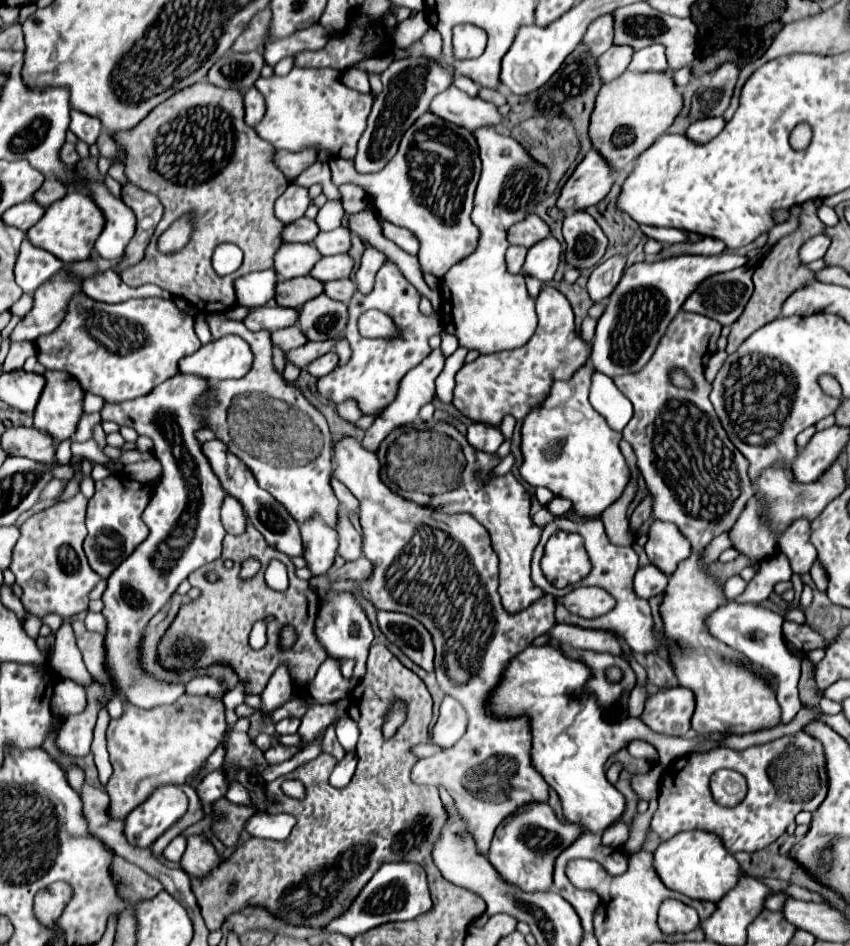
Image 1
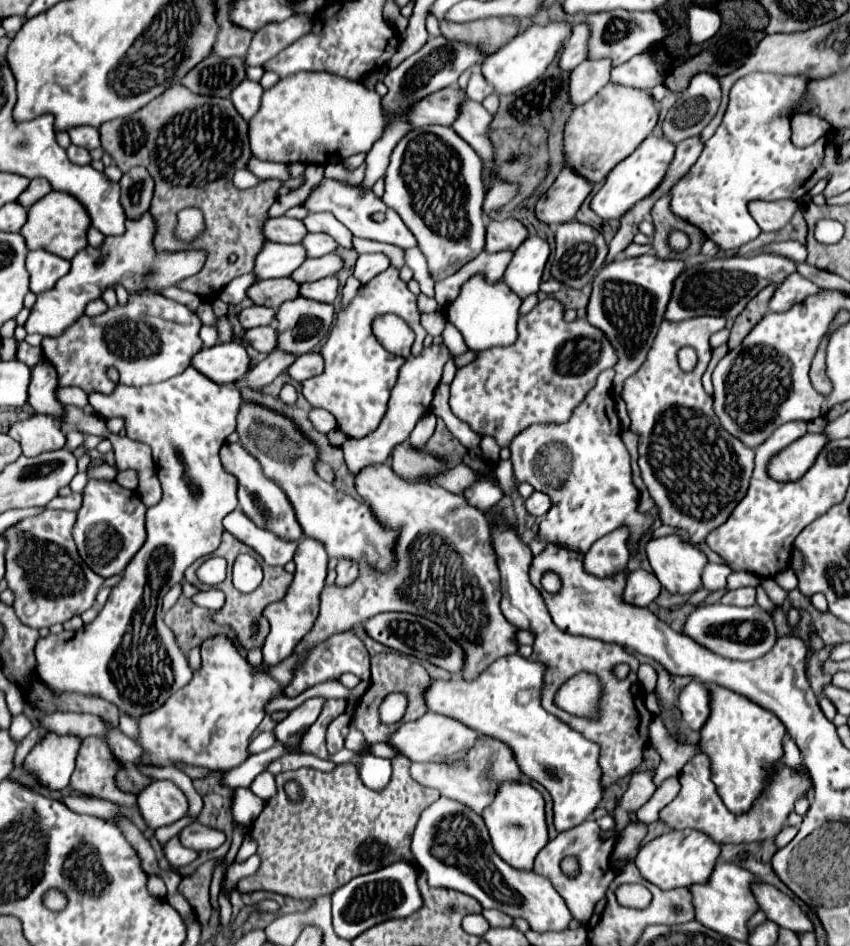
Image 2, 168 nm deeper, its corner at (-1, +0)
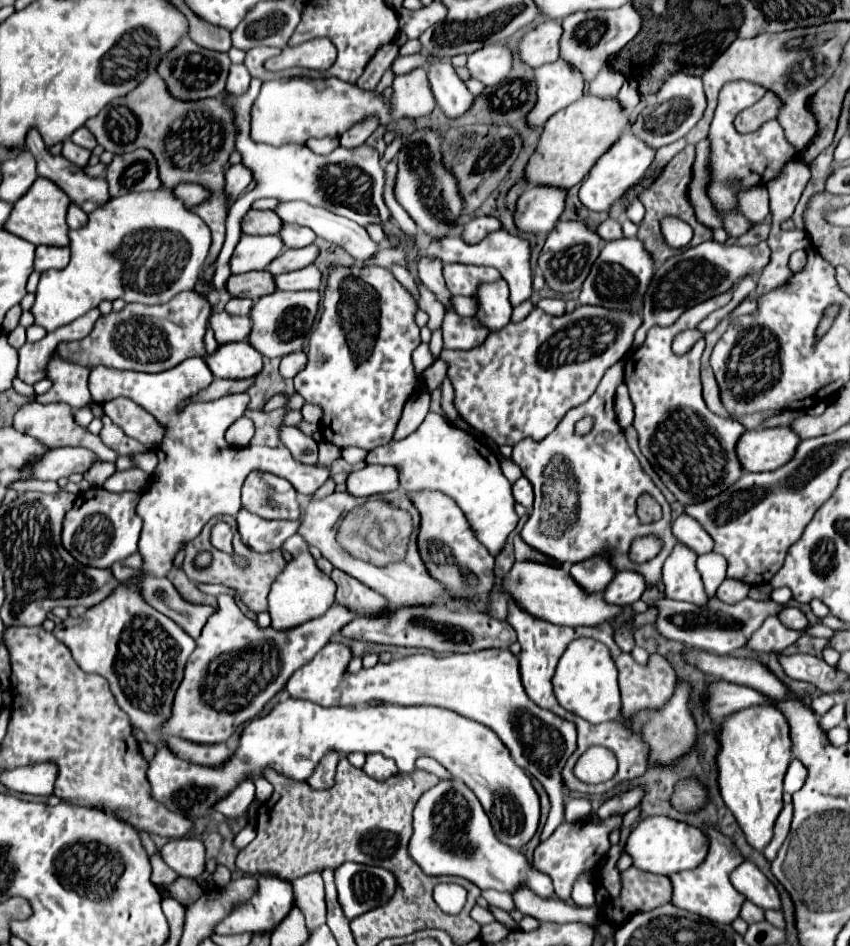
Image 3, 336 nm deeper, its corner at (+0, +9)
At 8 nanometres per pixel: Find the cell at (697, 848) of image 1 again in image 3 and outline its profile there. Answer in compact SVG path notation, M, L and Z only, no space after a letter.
M646 817L640 819L638 825L632 829L628 841L626 841L626 851L632 857L632 865L648 871L648 873L658 873L658 875L672 875L678 871L690 871L696 869L708 855L708 837L704 831L698 827L692 827L684 821L676 821L670 817Z

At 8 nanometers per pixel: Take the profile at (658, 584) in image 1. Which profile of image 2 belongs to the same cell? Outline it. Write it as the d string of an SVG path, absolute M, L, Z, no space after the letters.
M645 570L627 572L627 586L623 590L623 600L631 606L645 608L659 596L661 584L655 578L655 574L649 574Z

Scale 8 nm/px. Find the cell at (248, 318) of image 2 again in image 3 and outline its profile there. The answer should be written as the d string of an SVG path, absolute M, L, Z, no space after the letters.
M230 299L226 305L226 311L230 315L250 315L254 301L250 299Z

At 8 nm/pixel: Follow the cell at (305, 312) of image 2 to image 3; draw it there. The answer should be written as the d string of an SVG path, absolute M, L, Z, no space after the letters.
M274 291L272 295L264 295L252 307L252 333L250 345L256 347L266 357L284 357L302 349L304 335L312 329L316 313L320 307L320 293L318 291Z

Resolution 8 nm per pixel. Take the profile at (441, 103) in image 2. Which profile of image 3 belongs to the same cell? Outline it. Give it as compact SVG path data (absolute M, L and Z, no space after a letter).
M426 67L414 69L406 75L398 75L392 83L392 97L384 99L374 91L364 91L354 83L346 83L342 79L308 79L308 77L292 77L292 79L274 79L266 81L260 89L260 95L252 103L250 111L250 137L256 143L266 145L288 145L298 143L304 145L312 137L342 137L354 125L362 123L368 117L376 117L380 125L390 125L398 119L416 119L430 115L436 109L436 101L428 83Z

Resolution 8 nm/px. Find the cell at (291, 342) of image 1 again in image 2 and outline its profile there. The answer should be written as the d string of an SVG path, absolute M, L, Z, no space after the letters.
M263 326L263 328L253 328L253 330L245 330L241 338L235 336L235 340L241 342L249 342L249 346L253 346L257 352L273 352L275 344L277 344L277 332L275 326Z

